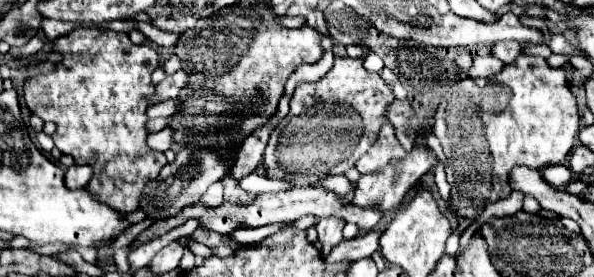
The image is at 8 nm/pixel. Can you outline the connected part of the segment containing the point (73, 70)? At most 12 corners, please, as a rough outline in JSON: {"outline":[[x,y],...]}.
{"outline":[[73,29],[27,107],[131,213],[165,155],[149,149],[159,53]]}

